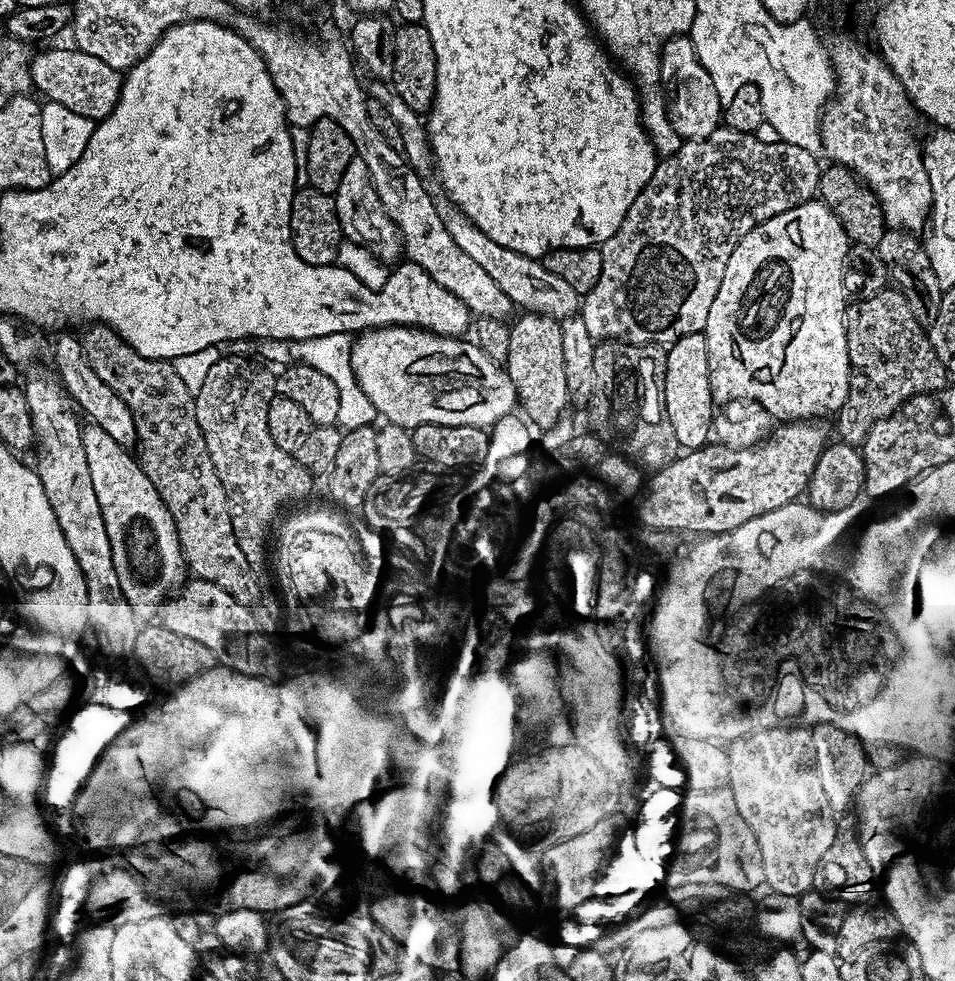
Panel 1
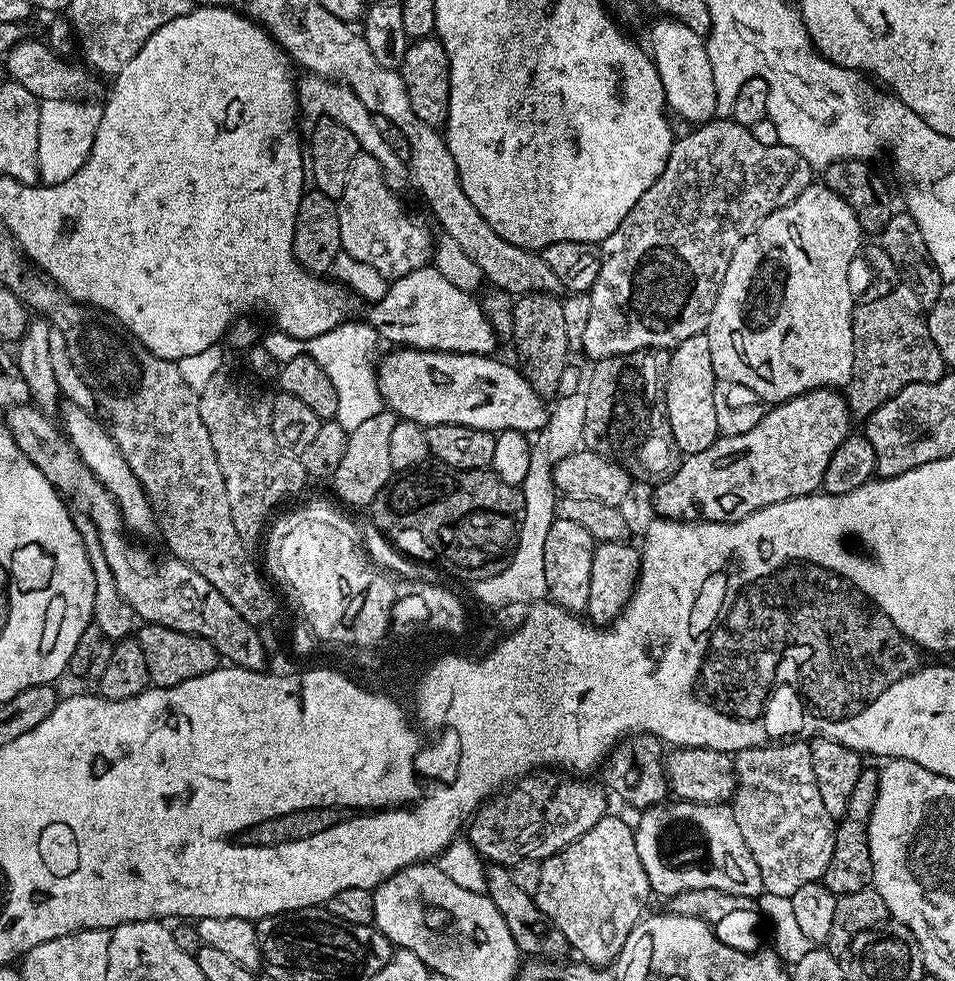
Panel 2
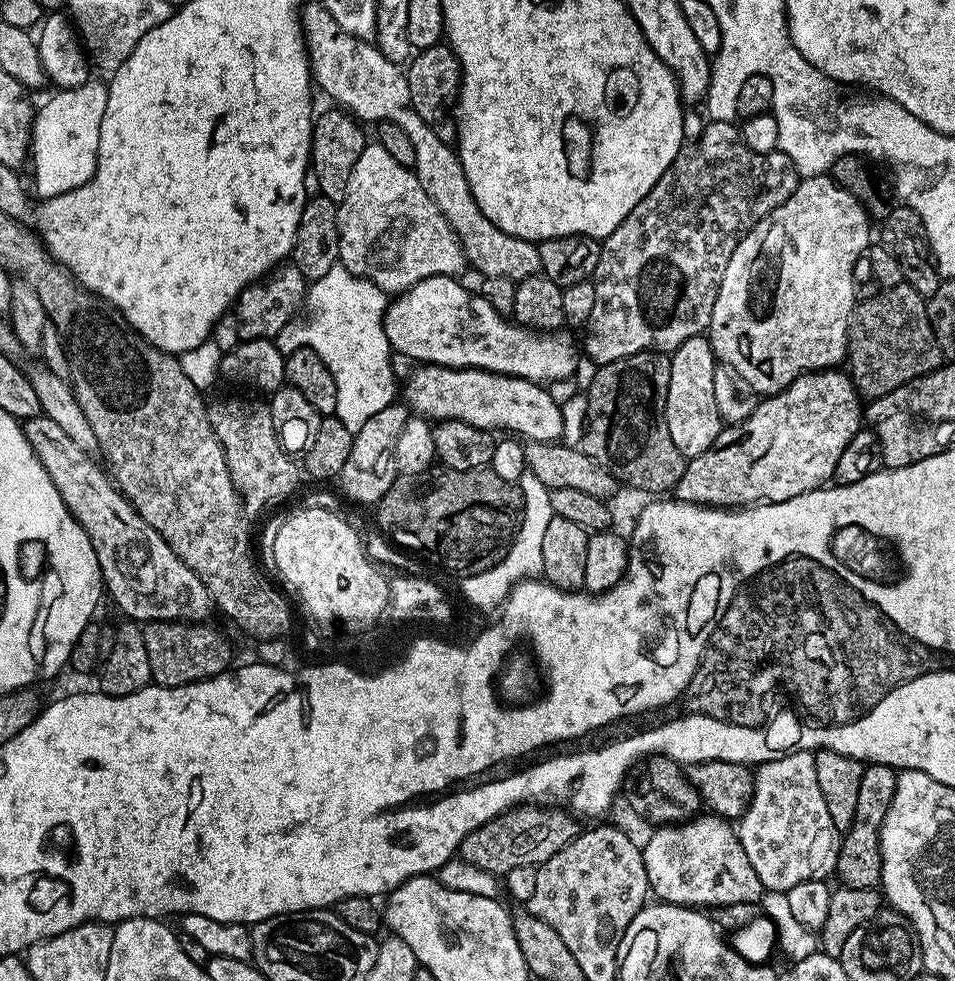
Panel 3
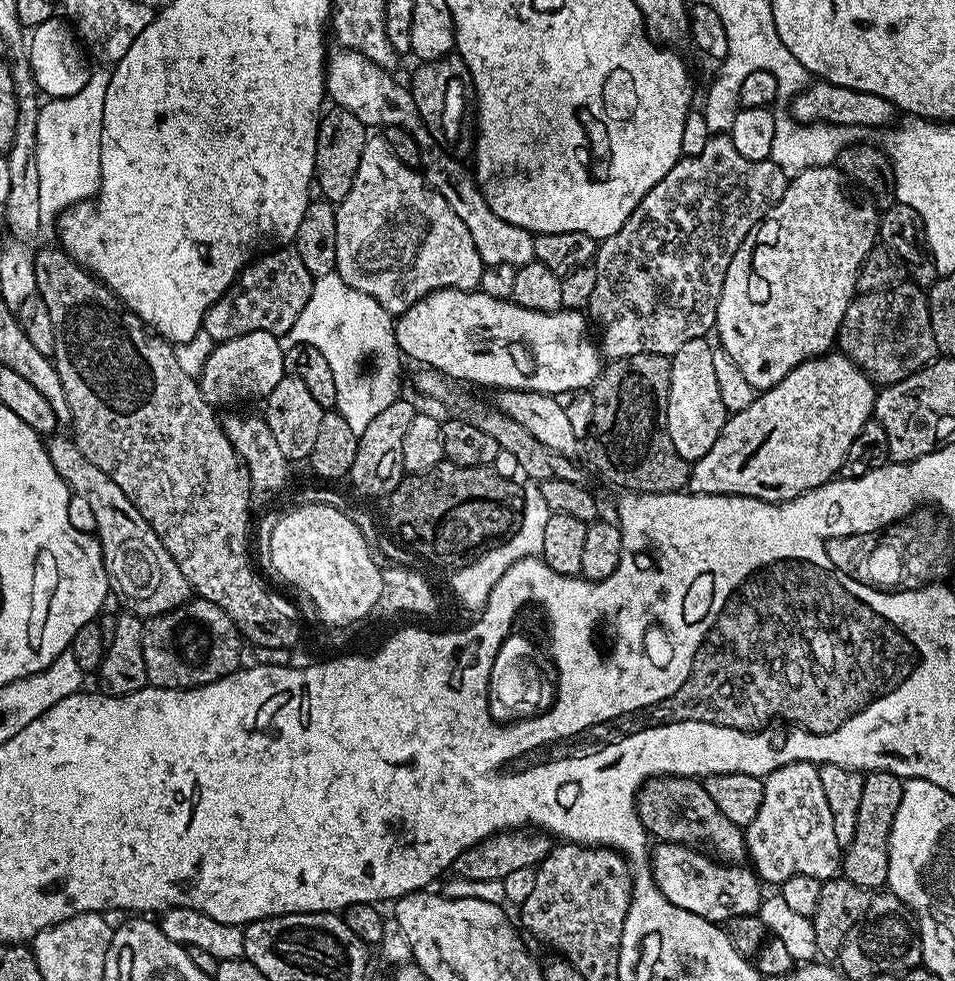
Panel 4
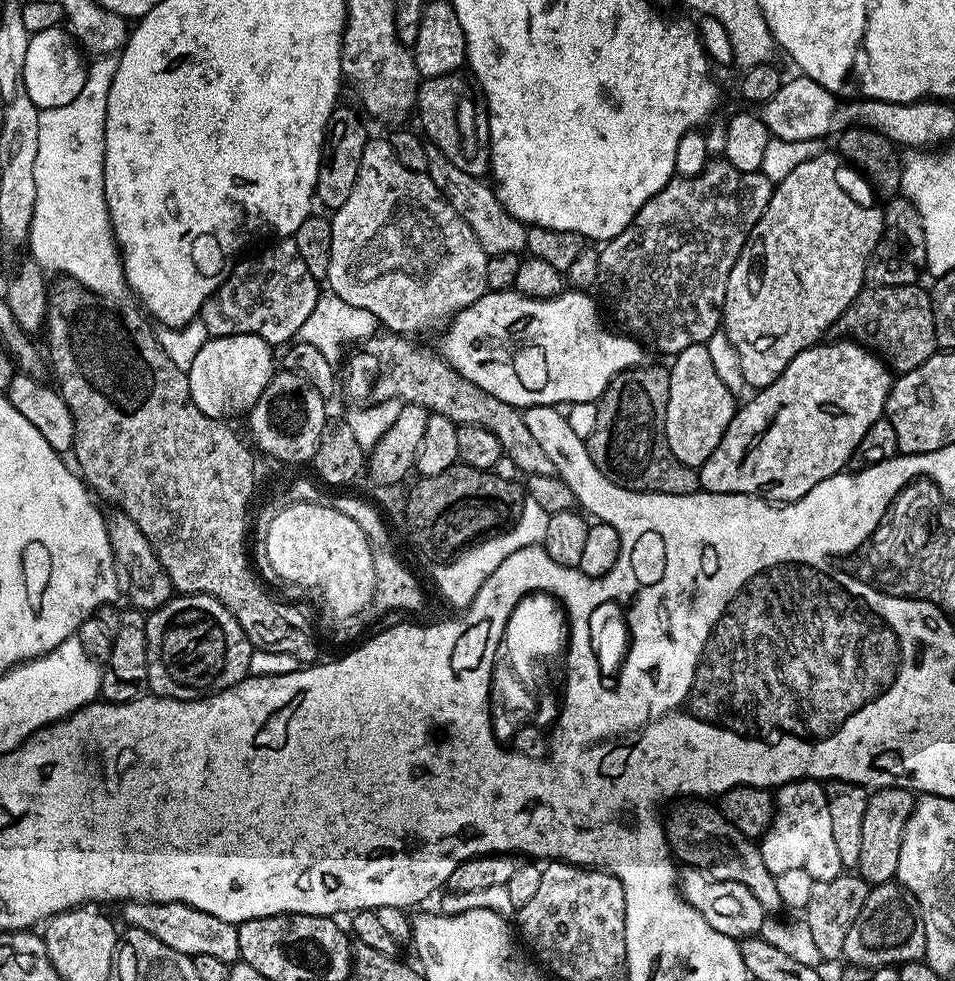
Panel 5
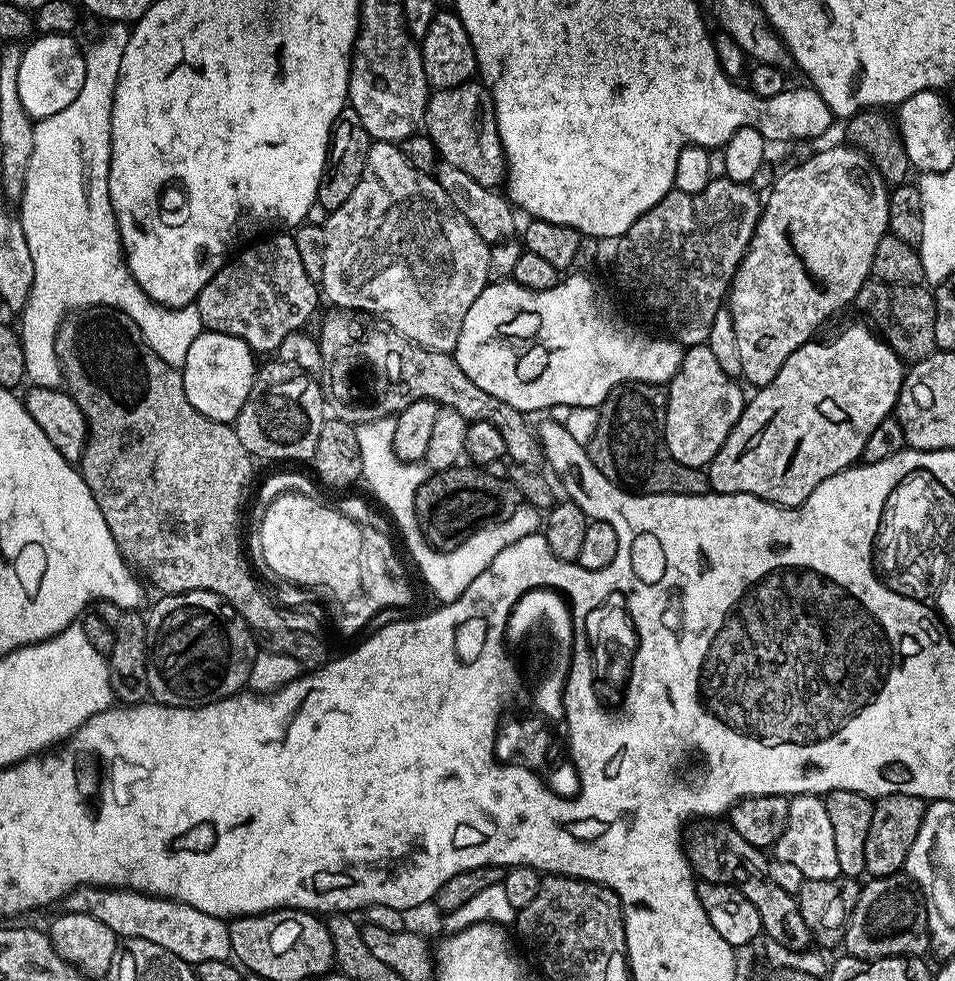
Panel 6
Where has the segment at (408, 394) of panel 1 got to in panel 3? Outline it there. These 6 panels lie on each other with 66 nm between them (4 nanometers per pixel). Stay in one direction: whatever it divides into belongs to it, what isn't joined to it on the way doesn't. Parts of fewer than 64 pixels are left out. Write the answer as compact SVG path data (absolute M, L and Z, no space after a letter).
M426 364L415 370L417 372L409 378L408 385L405 388L403 385L402 396L413 413L429 421L461 420L489 430L505 428L508 431L505 433L515 434L525 441L556 442L563 437L561 401L556 401L543 384L481 368L443 368Z

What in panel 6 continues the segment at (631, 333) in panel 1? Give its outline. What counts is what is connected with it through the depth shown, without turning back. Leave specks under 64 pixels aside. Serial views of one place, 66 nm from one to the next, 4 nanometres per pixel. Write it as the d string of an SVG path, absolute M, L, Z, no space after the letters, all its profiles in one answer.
M712 178L700 193L667 192L615 245L617 274L646 307L660 315L672 331L671 339L681 346L705 343L714 318L722 311L722 301L760 220L762 196L752 187Z

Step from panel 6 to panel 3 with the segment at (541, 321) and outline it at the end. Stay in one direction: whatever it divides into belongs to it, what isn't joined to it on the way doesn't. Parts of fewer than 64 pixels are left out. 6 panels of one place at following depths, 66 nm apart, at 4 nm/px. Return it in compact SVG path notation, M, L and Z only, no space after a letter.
M431 276L412 288L399 293L384 312L384 329L393 353L397 357L417 360L417 365L437 364L443 368L481 368L507 376L526 378L535 384L552 386L555 380L564 380L576 372L578 340L568 330L537 332L513 322L501 314L475 291L467 292L454 276Z

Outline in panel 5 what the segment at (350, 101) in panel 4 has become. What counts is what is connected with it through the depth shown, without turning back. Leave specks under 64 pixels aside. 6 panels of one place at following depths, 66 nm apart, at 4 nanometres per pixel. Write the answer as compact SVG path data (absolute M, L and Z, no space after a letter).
M435 146L428 149L427 173L434 186L438 186L440 193L450 202L450 206L454 206L454 210L462 214L470 230L474 230L474 238L482 242L482 250L486 250L489 257L520 254L527 249L528 228L521 220L514 218L514 214L510 214L506 206L502 206L502 202L498 202L495 191L481 177L466 174L466 170L458 170L458 166L454 166L454 162L450 162L450 158L443 156Z

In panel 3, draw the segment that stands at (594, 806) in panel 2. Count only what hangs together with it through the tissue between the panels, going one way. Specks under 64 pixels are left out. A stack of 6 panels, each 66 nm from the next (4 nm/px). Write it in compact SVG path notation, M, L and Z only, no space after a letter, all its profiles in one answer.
M521 804L466 834L460 843L459 859L497 878L503 878L507 872L514 870L514 866L545 864L577 836L578 827L571 819L575 820L567 811L556 806Z

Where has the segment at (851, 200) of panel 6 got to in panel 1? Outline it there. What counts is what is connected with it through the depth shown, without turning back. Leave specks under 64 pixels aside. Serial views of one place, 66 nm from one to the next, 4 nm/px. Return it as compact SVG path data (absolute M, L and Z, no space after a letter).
M813 198L805 204L794 206L766 222L762 222L730 254L730 262L726 262L726 274L722 274L722 286L718 286L718 294L714 294L714 303L710 305L710 318L706 318L706 326L703 333L706 338L706 350L708 351L708 365L710 366L710 390L712 399L716 402L726 400L756 400L777 421L791 422L793 420L810 420L824 418L829 414L840 411L842 402L846 402L848 383L850 382L850 358L846 346L846 303L844 304L844 272L848 262L848 250L850 241L846 230L842 228L842 222L830 209L824 205L823 200Z

